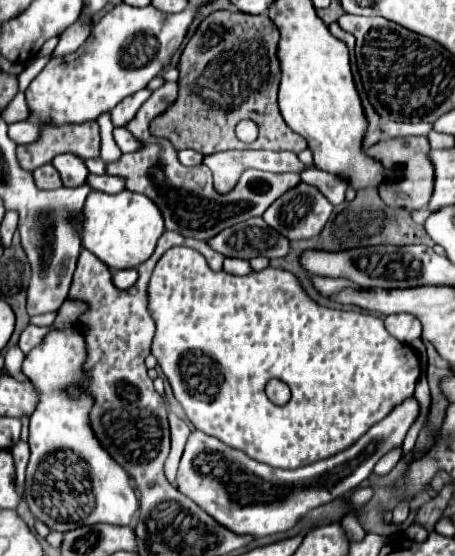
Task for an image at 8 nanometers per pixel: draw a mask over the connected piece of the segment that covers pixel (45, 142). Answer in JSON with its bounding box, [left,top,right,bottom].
[16,122,100,172]

